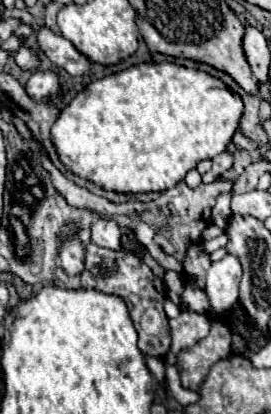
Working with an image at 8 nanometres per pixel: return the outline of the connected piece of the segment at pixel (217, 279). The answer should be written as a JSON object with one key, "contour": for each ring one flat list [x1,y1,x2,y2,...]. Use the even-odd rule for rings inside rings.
{"contour":[[227,255,221,261,215,261,205,277,205,293,209,297,211,319,219,319,229,311,239,299,239,281,241,281,241,263,237,257]]}

